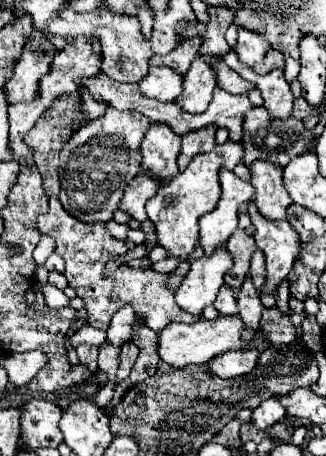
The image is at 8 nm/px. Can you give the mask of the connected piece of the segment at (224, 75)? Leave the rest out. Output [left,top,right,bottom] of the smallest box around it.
[207,57,255,93]

